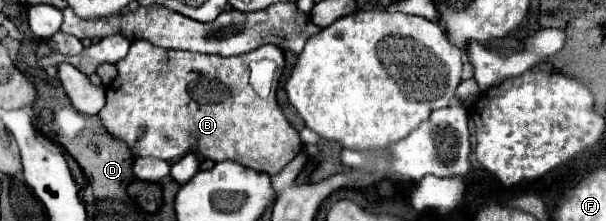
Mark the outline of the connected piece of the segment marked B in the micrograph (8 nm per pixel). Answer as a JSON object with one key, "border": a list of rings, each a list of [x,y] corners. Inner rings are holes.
{"border":[[[135,40],[131,42],[129,54],[115,64],[119,74],[107,86],[107,106],[99,112],[99,118],[111,136],[123,140],[141,158],[159,158],[169,162],[183,158],[185,154],[195,154],[197,158],[209,158],[213,162],[235,160],[247,168],[275,176],[301,152],[303,142],[299,132],[283,116],[275,94],[269,94],[269,98],[263,100],[249,84],[249,62],[263,58],[275,60],[279,68],[285,66],[283,52],[281,48],[275,48],[275,44],[265,44],[241,56],[223,58],[155,48],[147,40]]]}

